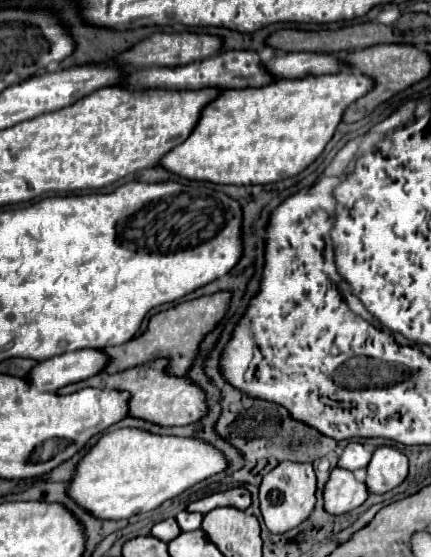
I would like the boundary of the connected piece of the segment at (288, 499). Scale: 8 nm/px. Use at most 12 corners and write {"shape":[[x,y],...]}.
{"shape":[[280,462],[260,484],[270,532],[302,524],[316,504],[312,464]]}

